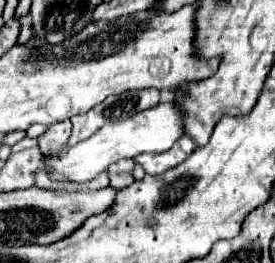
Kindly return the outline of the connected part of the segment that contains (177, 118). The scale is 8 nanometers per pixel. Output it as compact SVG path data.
M167 102L167 104L159 104L157 108L143 110L123 122L115 122L115 124L107 124L99 128L99 132L95 132L91 138L81 140L79 144L69 146L61 150L59 154L47 158L47 164L43 170L55 182L69 180L69 182L81 184L81 182L93 180L97 174L105 172L109 164L117 160L135 158L143 152L165 152L181 136L183 136L183 116L173 102Z

